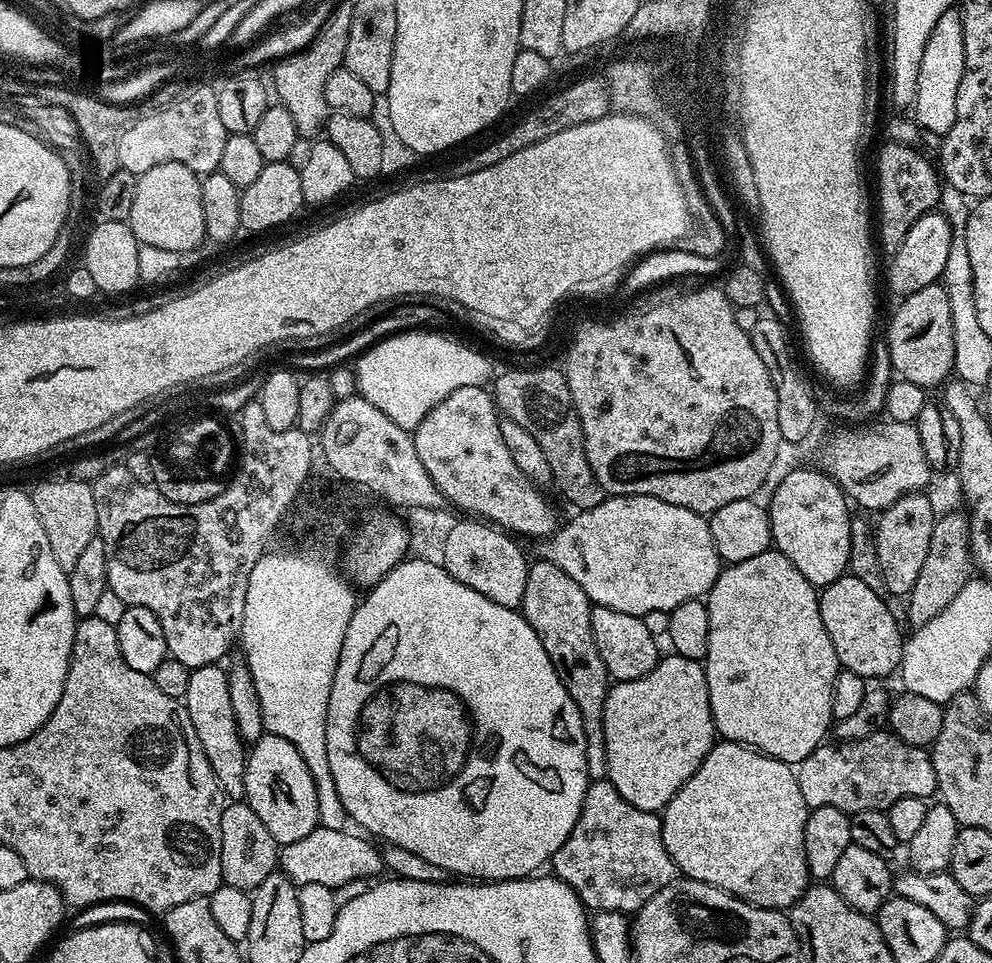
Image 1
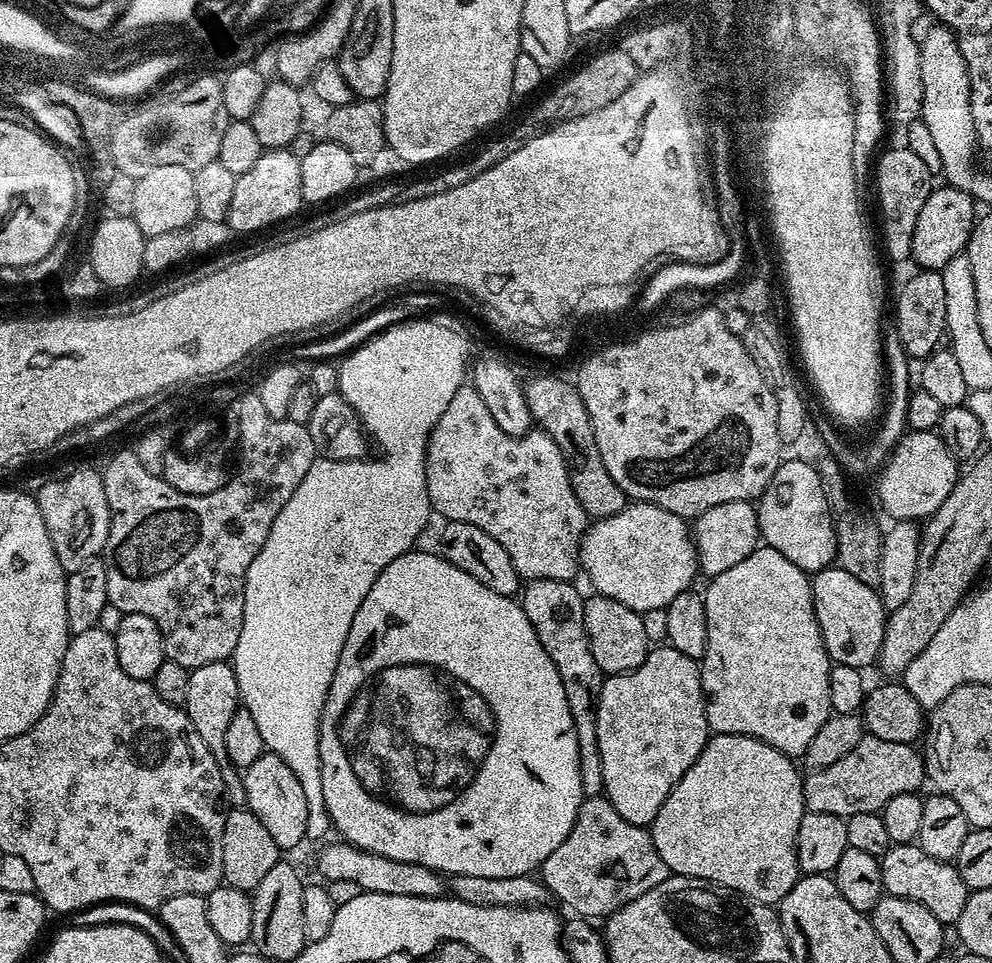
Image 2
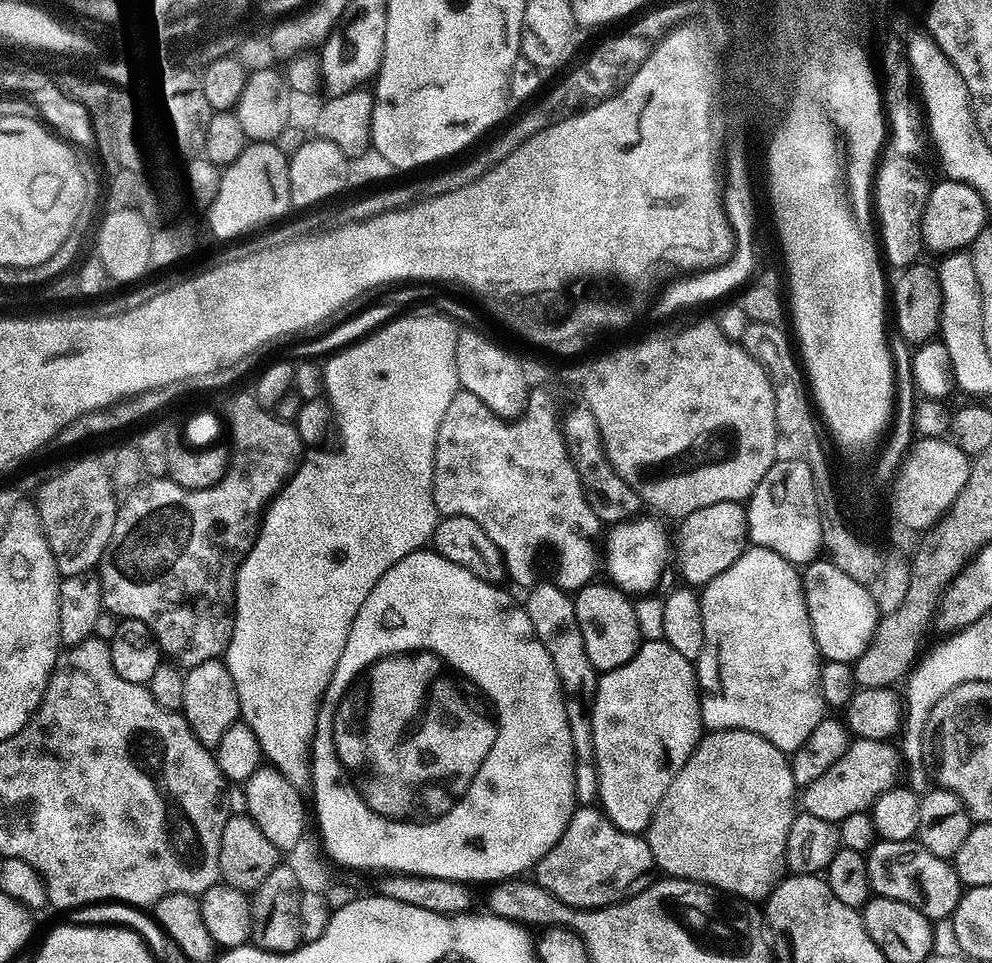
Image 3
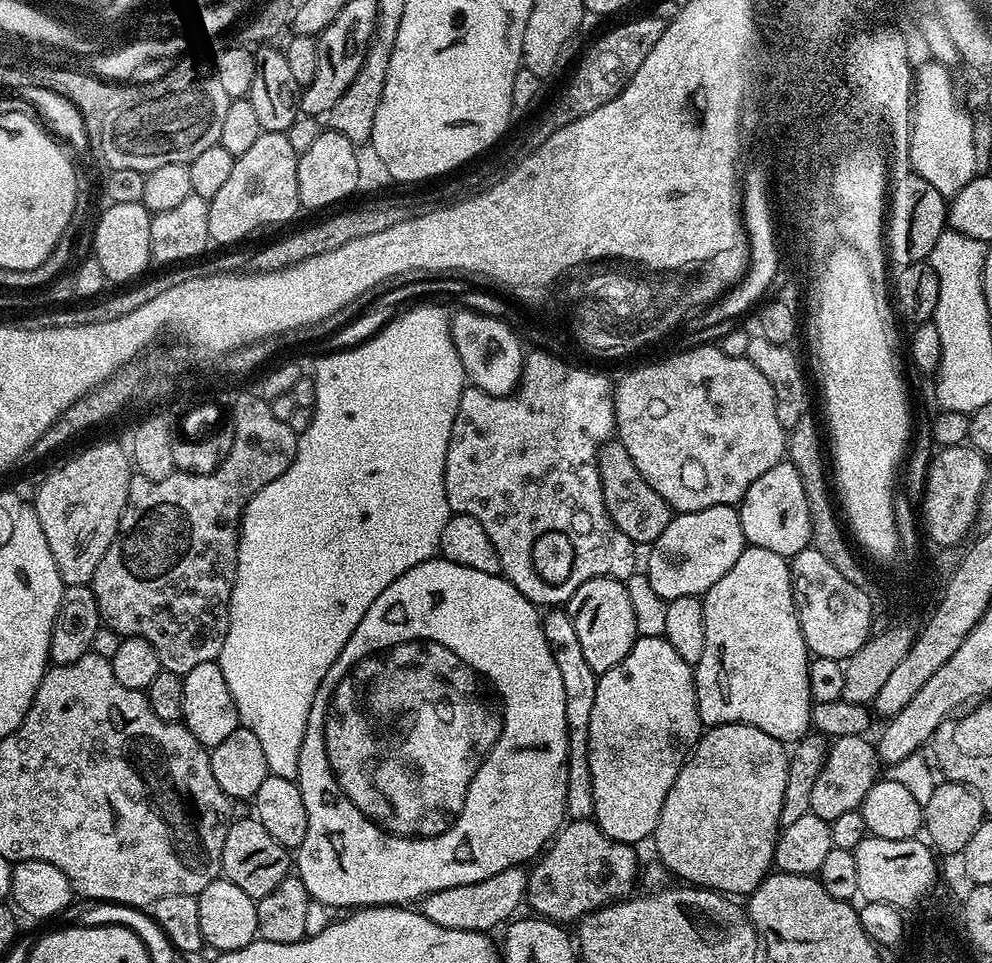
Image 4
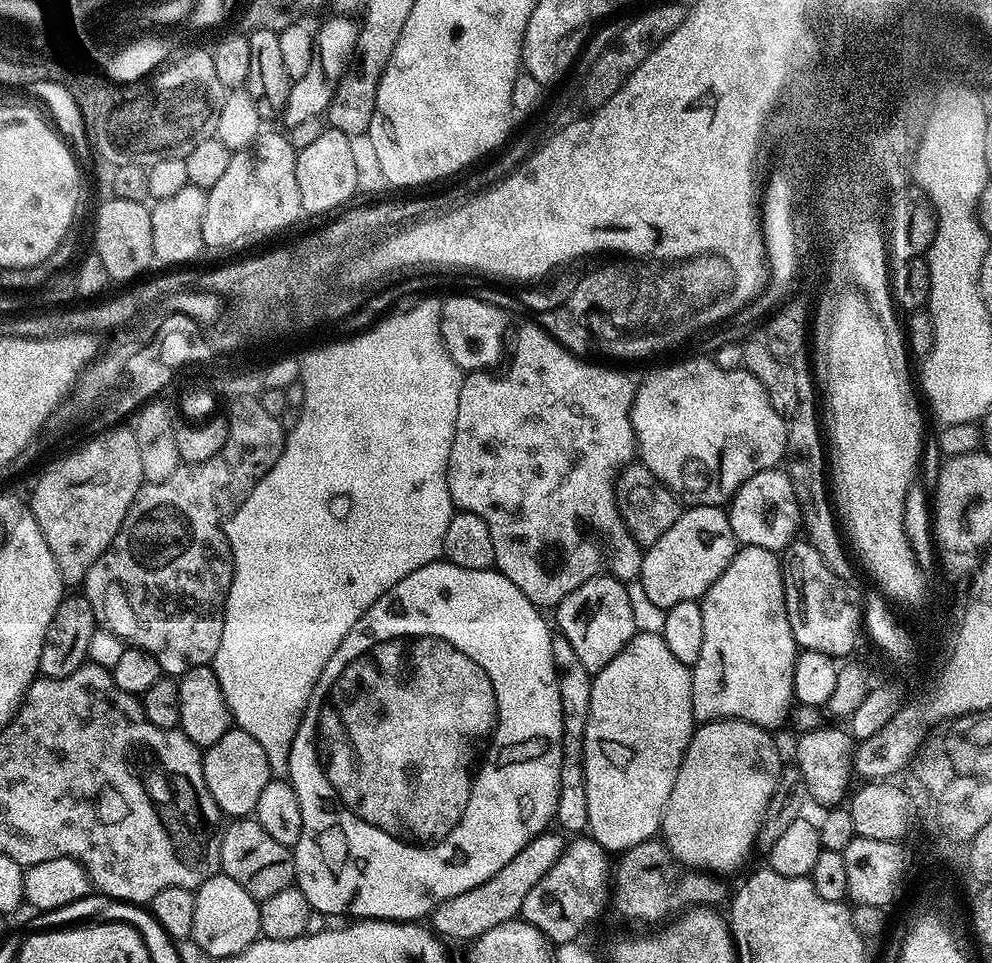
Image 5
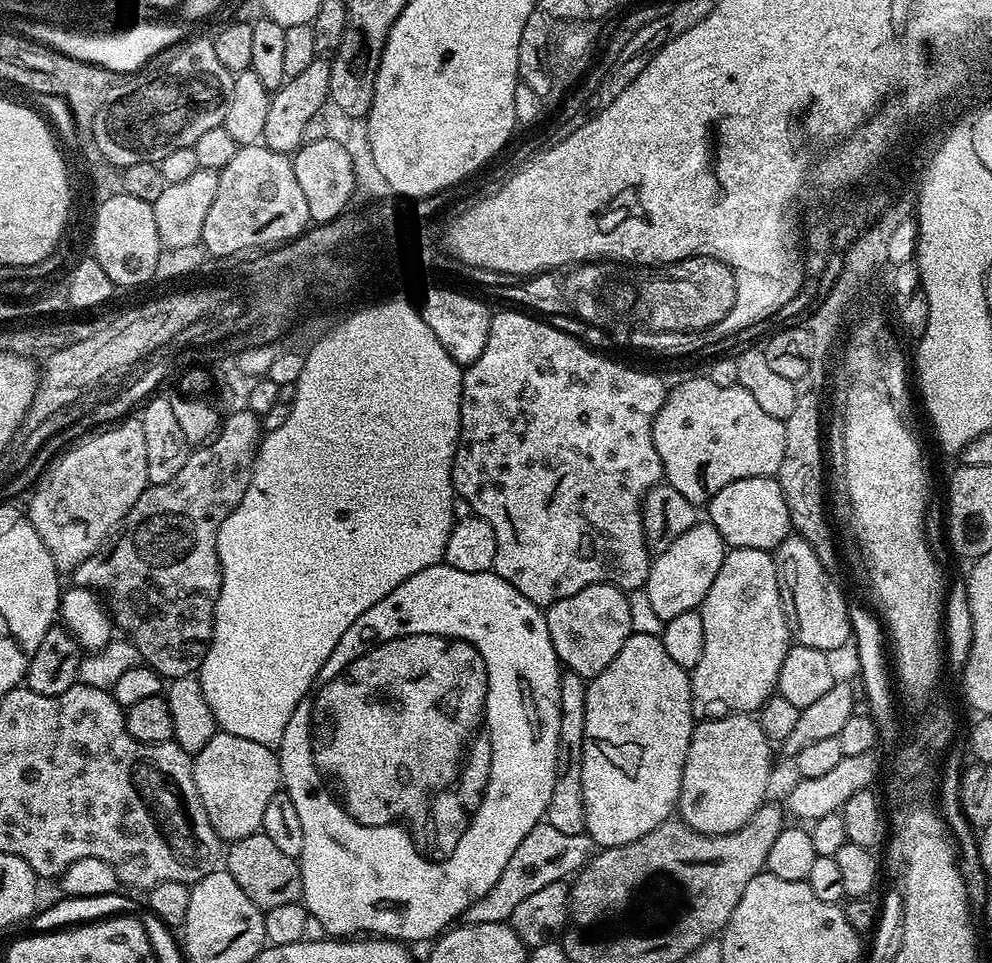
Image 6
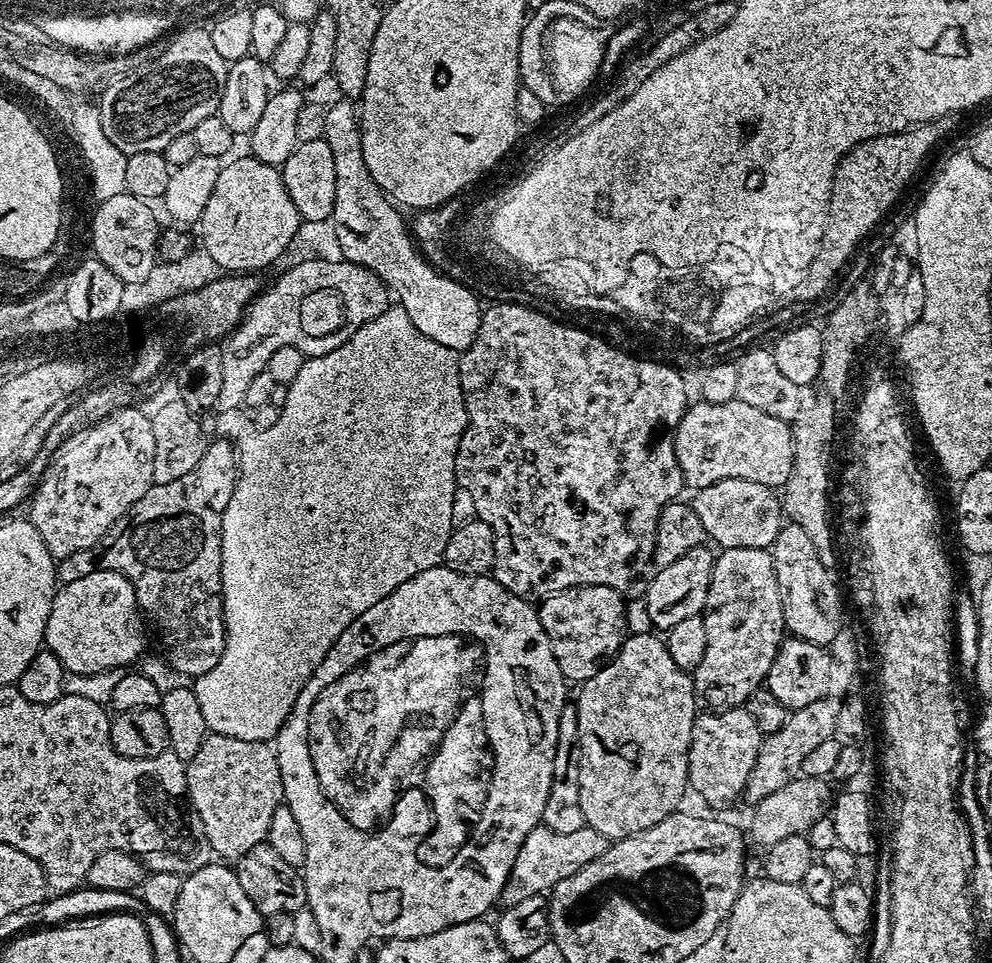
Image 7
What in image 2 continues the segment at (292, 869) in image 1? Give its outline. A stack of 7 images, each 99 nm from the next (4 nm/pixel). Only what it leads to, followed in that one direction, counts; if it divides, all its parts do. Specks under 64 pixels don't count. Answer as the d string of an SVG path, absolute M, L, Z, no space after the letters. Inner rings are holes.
M325 843L320 852L320 872L328 880L353 880L360 892L377 892L378 894L406 894L410 898L434 898L445 895L446 880L443 875L414 862L398 862L382 854L367 852L355 848L353 844Z

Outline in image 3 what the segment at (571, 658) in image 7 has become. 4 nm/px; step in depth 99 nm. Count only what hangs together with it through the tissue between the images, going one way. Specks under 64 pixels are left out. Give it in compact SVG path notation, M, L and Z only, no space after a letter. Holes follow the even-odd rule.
M611 582L600 583L587 584L575 593L574 610L578 614L578 630L582 630L582 642L586 642L586 655L597 673L603 674L630 662L640 649L642 637L629 593Z

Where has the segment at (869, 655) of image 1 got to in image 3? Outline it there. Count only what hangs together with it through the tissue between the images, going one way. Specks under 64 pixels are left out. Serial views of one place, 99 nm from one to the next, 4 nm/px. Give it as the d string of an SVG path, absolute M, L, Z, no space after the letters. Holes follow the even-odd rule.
M817 558L803 565L804 597L814 630L814 642L824 660L852 664L866 650L879 624L881 614L876 608L869 585L854 582L850 574L842 574L827 558Z

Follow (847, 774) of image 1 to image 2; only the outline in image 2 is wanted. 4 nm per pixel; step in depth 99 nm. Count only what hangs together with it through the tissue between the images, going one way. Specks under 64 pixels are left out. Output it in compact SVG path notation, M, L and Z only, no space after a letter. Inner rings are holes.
M864 735L862 742L846 754L846 758L838 758L838 762L826 766L817 772L808 772L804 781L804 807L809 812L834 814L835 816L849 817L854 814L880 812L890 802L890 798L898 798L898 794L919 793L920 787L926 784L926 760L923 755L916 753L917 749L902 742L886 742L877 736Z

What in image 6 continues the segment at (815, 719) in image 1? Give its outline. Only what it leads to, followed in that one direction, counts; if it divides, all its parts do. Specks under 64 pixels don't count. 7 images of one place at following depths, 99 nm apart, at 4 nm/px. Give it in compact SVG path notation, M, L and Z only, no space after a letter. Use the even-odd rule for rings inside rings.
M734 548L725 555L722 566L718 570L718 578L714 578L714 586L706 594L706 598L701 602L698 609L702 618L702 631L706 634L706 646L702 659L698 666L691 669L690 679L692 682L692 699L697 705L700 704L721 704L721 709L731 710L736 714L752 714L761 708L766 701L777 691L776 683L778 674L782 670L782 662L786 658L790 647L790 621L784 610L784 603L780 600L780 577L778 575L778 565L771 551L762 548Z

